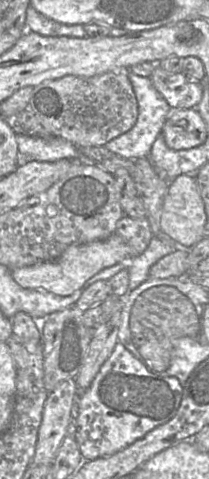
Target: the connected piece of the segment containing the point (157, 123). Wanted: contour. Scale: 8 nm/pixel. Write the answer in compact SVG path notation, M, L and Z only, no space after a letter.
M130 70L129 80L132 84L138 104L138 118L136 124L128 132L106 143L104 147L111 153L131 160L149 158L152 145L158 136L160 136L171 107L156 90L150 77L138 76Z

